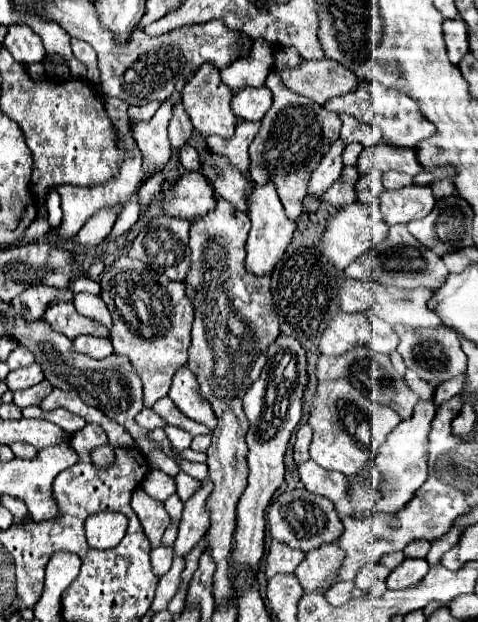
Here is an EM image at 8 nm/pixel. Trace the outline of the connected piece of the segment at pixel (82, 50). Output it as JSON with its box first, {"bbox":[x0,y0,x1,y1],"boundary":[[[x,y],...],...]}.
{"bbox":[71,39,99,79],"boundary":[[[73,39],[71,41],[71,47],[73,47],[73,55],[83,61],[89,69],[87,73],[87,79],[99,79],[99,69],[97,69],[97,53],[93,51],[93,47],[81,39]]]}

